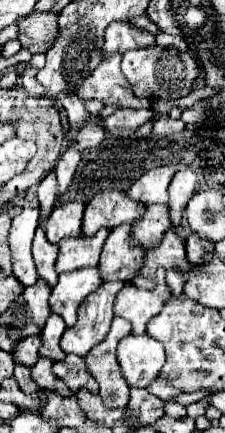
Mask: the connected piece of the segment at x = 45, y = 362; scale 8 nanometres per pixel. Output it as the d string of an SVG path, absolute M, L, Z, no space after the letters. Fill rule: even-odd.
M40 358L40 360L32 366L32 380L34 380L40 388L44 388L44 390L56 390L56 392L60 392L60 394L68 394L70 390L66 388L66 384L52 374L52 364L54 364L54 362L50 362L50 358Z

